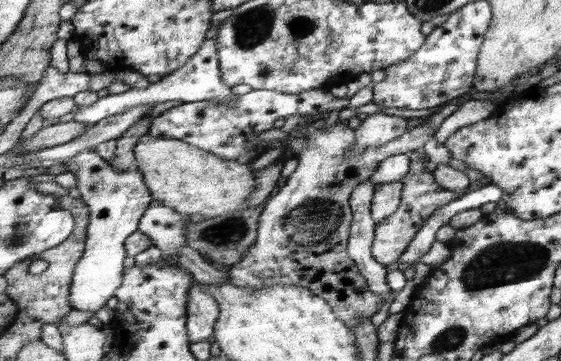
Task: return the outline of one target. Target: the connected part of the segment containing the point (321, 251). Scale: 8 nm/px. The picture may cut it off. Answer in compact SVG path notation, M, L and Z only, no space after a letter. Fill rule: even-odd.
M324 116L307 123L307 132L303 133L306 146L295 156L299 161L297 168L287 177L285 185L265 201L258 217L255 243L227 272L231 285L237 288L283 284L313 289L313 294L325 297L337 317L352 327L375 315L382 306L382 297L369 289L353 257L347 255L352 235L351 195L356 185L371 177L387 157L422 150L433 138L434 131L424 123L379 147L379 151L361 151L345 159L347 150L355 144L355 130L347 122L336 122L325 128L327 120Z

